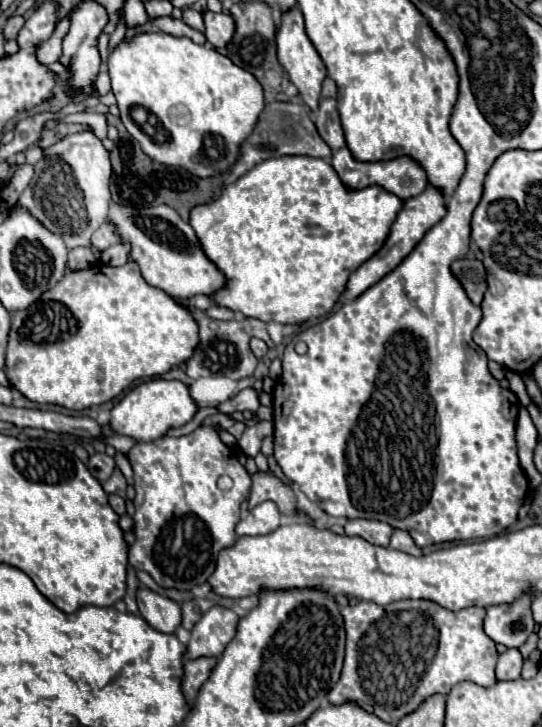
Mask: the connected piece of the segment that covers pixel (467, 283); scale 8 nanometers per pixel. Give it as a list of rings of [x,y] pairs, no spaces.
[[[457,259],[451,263],[451,273],[455,273],[455,279],[463,285],[471,303],[481,305],[487,291],[483,263],[479,259]]]

